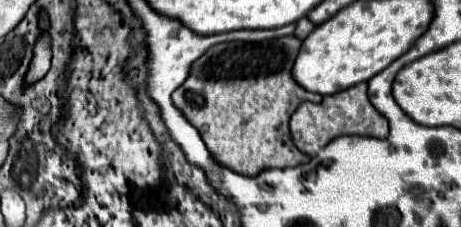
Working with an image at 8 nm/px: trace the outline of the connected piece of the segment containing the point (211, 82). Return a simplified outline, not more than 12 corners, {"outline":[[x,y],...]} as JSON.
{"outline":[[301,40],[223,42],[173,104],[243,176],[311,160],[289,118]]}

